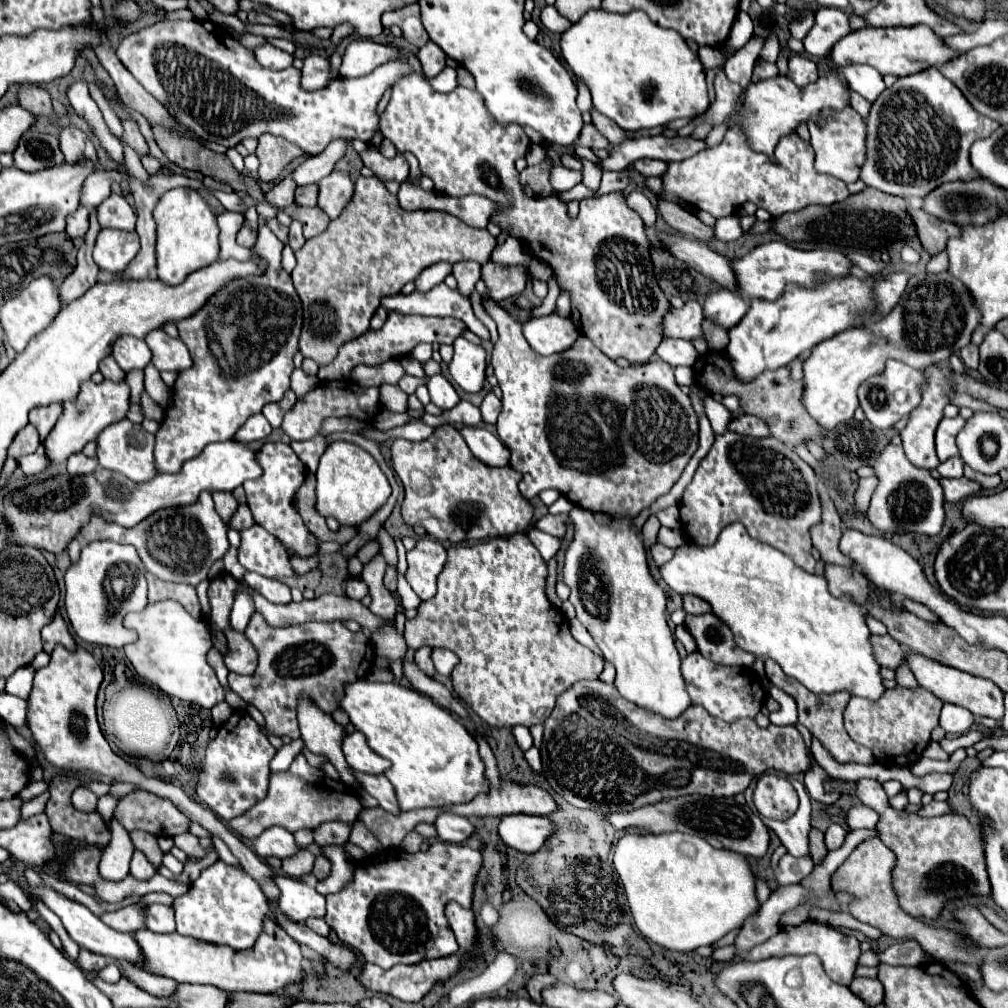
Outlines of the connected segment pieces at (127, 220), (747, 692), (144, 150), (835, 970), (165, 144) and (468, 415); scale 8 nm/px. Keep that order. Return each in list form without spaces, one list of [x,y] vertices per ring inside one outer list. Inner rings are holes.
[[[111,193],[101,205],[97,205],[97,221],[101,227],[135,231],[137,215],[133,207],[125,201],[125,197]]]
[[[695,651],[683,659],[681,671],[683,671],[685,683],[687,683],[687,693],[689,693],[691,701],[695,705],[703,705],[717,719],[723,719],[723,721],[731,721],[731,719],[739,719],[739,717],[753,719],[755,713],[759,713],[763,707],[765,693],[761,689],[759,679],[755,685],[755,675],[751,675],[755,671],[751,667],[739,669],[739,667],[715,665],[713,661],[705,659],[699,651]],[[755,699],[757,699],[757,707],[755,707]]]
[[[125,119],[125,121],[121,121],[121,123],[123,123],[123,141],[125,141],[135,153],[139,153],[139,155],[149,155],[149,147],[147,147],[147,143],[145,143],[141,131],[139,131],[139,125],[137,125],[135,121],[131,121],[131,119]]]
[[[805,921],[797,927],[785,927],[775,937],[767,939],[763,943],[763,953],[765,953],[765,957],[783,957],[783,955],[789,955],[789,953],[793,953],[793,955],[807,955],[807,953],[819,955],[825,973],[835,983],[845,985],[853,979],[855,963],[861,955],[861,949],[859,949],[859,941],[855,937],[843,935],[837,929],[829,927],[829,925],[821,925],[821,923],[815,923],[815,921]]]
[[[153,131],[153,135],[155,135],[159,149],[175,165],[209,175],[221,183],[231,185],[235,191],[245,191],[257,203],[265,199],[257,181],[237,173],[225,155],[219,155],[207,147],[195,147],[195,143],[187,143],[187,139],[175,139],[175,135],[167,135],[167,131]]]
[[[461,401],[455,409],[451,411],[445,411],[441,415],[431,415],[426,412],[418,419],[431,425],[431,427],[439,427],[439,425],[457,425],[457,427],[475,427],[482,422],[482,415],[479,407],[467,403],[467,401]]]

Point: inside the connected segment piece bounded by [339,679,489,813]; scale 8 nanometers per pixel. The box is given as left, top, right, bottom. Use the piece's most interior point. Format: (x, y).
(434, 762)

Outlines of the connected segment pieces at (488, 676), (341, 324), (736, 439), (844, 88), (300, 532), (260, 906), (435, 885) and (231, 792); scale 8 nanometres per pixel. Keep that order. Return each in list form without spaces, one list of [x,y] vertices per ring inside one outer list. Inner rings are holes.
[[[525,533],[491,539],[471,547],[455,545],[447,551],[449,559],[453,553],[457,553],[457,559],[447,561],[439,575],[437,595],[419,605],[419,615],[415,619],[407,619],[405,641],[411,649],[423,645],[447,647],[459,657],[459,665],[451,675],[453,689],[487,725],[531,727],[543,723],[551,707],[555,707],[555,699],[567,691],[571,683],[579,679],[599,679],[603,659],[571,637],[565,615],[561,611],[555,613],[553,605],[547,601],[547,565]]]
[[[359,177],[351,201],[345,205],[343,213],[333,219],[327,229],[305,241],[305,245],[295,251],[297,267],[293,269],[293,285],[303,301],[303,331],[301,331],[301,353],[315,359],[319,365],[329,365],[339,347],[351,339],[369,331],[369,321],[379,307],[379,299],[399,293],[405,283],[413,281],[425,267],[447,261],[477,261],[487,263],[497,239],[487,229],[475,229],[463,223],[459,217],[443,211],[403,211],[395,195],[391,195],[377,177]]]
[[[731,431],[715,435],[713,447],[699,463],[693,481],[687,485],[681,505],[681,527],[697,545],[711,545],[717,541],[721,529],[729,523],[743,523],[749,535],[757,541],[763,541],[787,557],[793,559],[797,567],[807,573],[815,571],[815,559],[811,557],[811,537],[809,527],[819,523],[821,507],[819,507],[819,493],[817,493],[817,477],[813,469],[785,443],[779,443],[773,437],[767,439],[751,439]]]
[[[825,73],[807,87],[797,87],[795,83],[791,83],[789,77],[775,77],[763,83],[751,83],[743,93],[745,93],[743,105],[733,117],[731,125],[743,123],[743,131],[747,139],[751,139],[751,147],[755,147],[755,151],[769,155],[772,161],[775,161],[773,153],[781,137],[797,133],[797,127],[801,123],[807,121],[819,123],[823,109],[841,111],[843,107],[849,105],[851,99],[849,85],[843,83],[837,73]]]
[[[265,443],[257,451],[257,459],[263,467],[263,475],[255,481],[243,483],[247,493],[247,505],[255,517],[255,523],[265,527],[271,535],[275,535],[287,549],[291,549],[297,557],[311,557],[317,553],[317,539],[303,525],[299,513],[293,509],[293,497],[299,485],[305,481],[305,465],[293,453],[293,449],[285,443]]]
[[[223,861],[207,867],[185,895],[175,897],[173,909],[177,933],[215,945],[229,945],[237,951],[251,949],[255,945],[257,935],[263,929],[265,915],[275,919],[259,885],[243,869],[231,867]]]
[[[435,841],[427,851],[417,853],[407,853],[403,847],[383,849],[367,861],[357,861],[351,883],[333,895],[327,895],[327,913],[323,919],[337,933],[343,945],[355,949],[365,961],[383,969],[391,969],[399,963],[413,965],[423,959],[449,957],[459,951],[459,945],[447,923],[445,905],[449,901],[457,901],[463,907],[471,907],[473,885],[481,863],[481,853],[466,844]]]
[[[235,711],[229,721],[219,727],[217,739],[207,745],[205,765],[199,772],[199,781],[195,787],[197,797],[225,821],[233,819],[235,815],[241,815],[267,795],[271,777],[269,763],[275,753],[277,749],[269,743],[267,737],[261,735],[257,721],[247,711]],[[227,773],[233,775],[233,781],[225,779]]]

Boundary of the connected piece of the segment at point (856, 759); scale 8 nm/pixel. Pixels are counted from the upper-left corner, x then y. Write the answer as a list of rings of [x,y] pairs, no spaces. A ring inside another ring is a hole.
[[[765,659],[765,675],[767,679],[783,689],[787,695],[791,695],[797,703],[797,711],[799,711],[799,723],[805,725],[809,729],[811,735],[815,735],[829,751],[831,755],[839,761],[839,763],[865,763],[865,765],[871,765],[873,763],[873,753],[871,749],[851,741],[851,737],[847,735],[845,727],[843,727],[843,709],[851,697],[849,691],[837,691],[837,693],[821,693],[821,695],[815,695],[811,691],[807,691],[807,687],[803,687],[797,679],[791,679],[787,675],[783,675],[783,671],[779,671],[779,665],[777,663],[771,663],[771,659]]]

